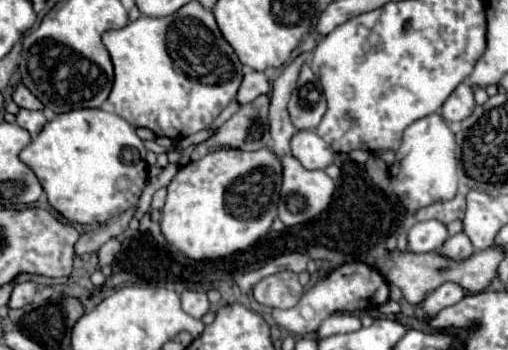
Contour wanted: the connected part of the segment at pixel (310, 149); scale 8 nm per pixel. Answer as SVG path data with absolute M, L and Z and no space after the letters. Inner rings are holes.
M313 129L297 131L293 135L291 153L307 169L327 169L335 159L335 151Z

